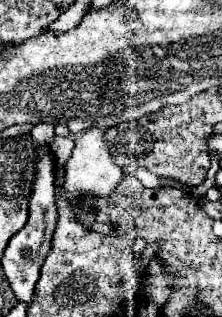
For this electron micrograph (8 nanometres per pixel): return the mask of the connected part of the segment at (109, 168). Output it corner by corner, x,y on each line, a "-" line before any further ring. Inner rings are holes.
88,129
84,131
84,135
80,139
76,139
74,151
70,161
66,163
66,181
64,181
64,189
70,195
72,203
80,203
80,197
86,195
94,195
94,197
106,197
110,195
116,185
122,179
122,169
112,161
112,155
106,149
104,143
104,135
98,129

